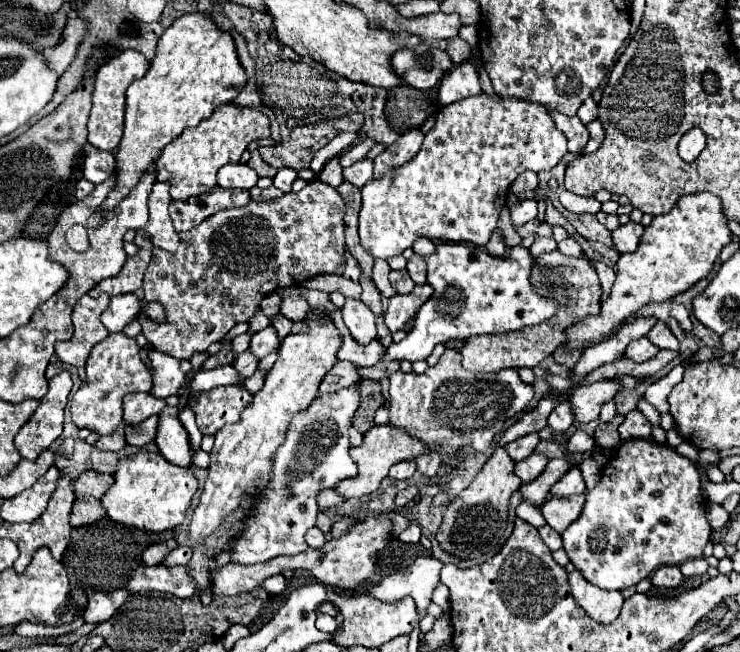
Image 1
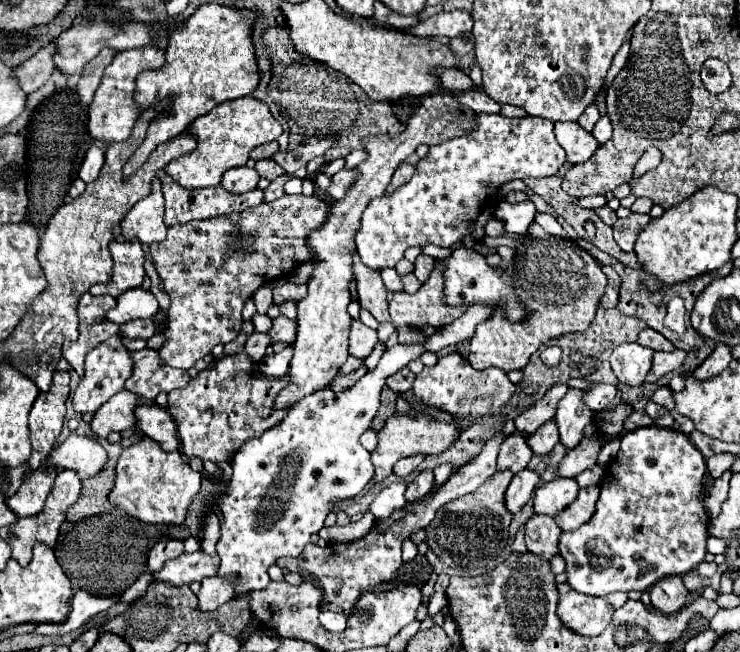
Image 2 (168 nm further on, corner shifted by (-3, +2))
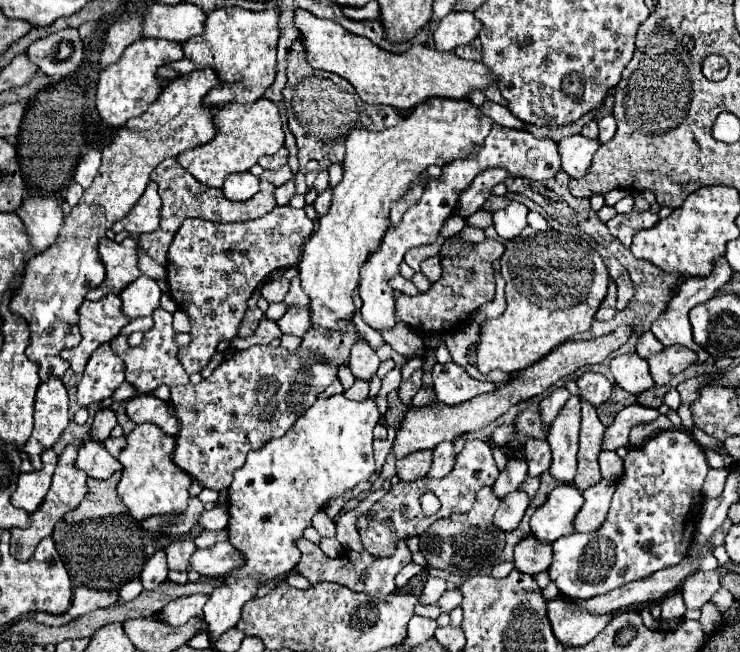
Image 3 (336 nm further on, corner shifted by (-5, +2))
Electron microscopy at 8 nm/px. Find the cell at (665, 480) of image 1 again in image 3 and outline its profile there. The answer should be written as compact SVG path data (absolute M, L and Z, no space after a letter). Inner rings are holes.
M662 430L656 436L648 438L642 446L628 448L628 454L624 458L624 474L616 480L616 492L610 502L608 518L602 522L598 532L562 536L552 544L554 560L548 572L560 594L574 600L588 600L598 594L606 594L622 584L642 580L656 570L678 564L686 556L694 538L698 512L704 504L702 482L708 470L710 466L706 462L704 450L686 430Z

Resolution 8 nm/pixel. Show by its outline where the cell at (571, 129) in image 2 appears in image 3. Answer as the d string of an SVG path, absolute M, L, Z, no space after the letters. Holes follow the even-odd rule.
M582 134L562 138L558 142L558 150L562 156L562 170L572 178L584 176L598 148L600 148L598 140L586 140L586 136Z

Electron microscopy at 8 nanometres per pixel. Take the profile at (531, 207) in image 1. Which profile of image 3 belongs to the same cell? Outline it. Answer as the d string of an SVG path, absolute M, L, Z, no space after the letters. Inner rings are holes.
M510 202L504 210L496 210L494 216L494 228L498 232L500 238L512 240L516 238L526 226L526 216L528 216L528 208L522 202Z

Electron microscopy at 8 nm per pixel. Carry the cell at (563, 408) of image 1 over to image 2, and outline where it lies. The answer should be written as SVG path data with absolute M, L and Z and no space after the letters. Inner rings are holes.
M550 420L544 426L540 426L534 434L528 436L528 446L534 454L550 454L552 448L558 444L558 432L556 432L556 422Z

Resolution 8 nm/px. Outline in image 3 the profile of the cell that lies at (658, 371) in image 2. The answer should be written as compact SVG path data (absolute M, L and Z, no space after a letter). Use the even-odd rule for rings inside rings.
M670 346L670 348L664 348L662 352L650 356L648 364L650 364L650 374L656 382L656 386L664 386L672 380L672 376L686 370L694 360L696 360L696 352L692 352L690 348Z

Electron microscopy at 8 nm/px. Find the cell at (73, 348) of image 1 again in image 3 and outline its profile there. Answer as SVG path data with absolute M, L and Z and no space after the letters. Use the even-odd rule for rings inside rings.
M108 294L106 298L92 302L84 300L78 316L80 316L80 334L82 342L76 348L62 350L60 356L70 362L70 368L76 374L82 374L90 354L104 342L110 342L120 330L130 322L122 312L122 302L116 294Z

